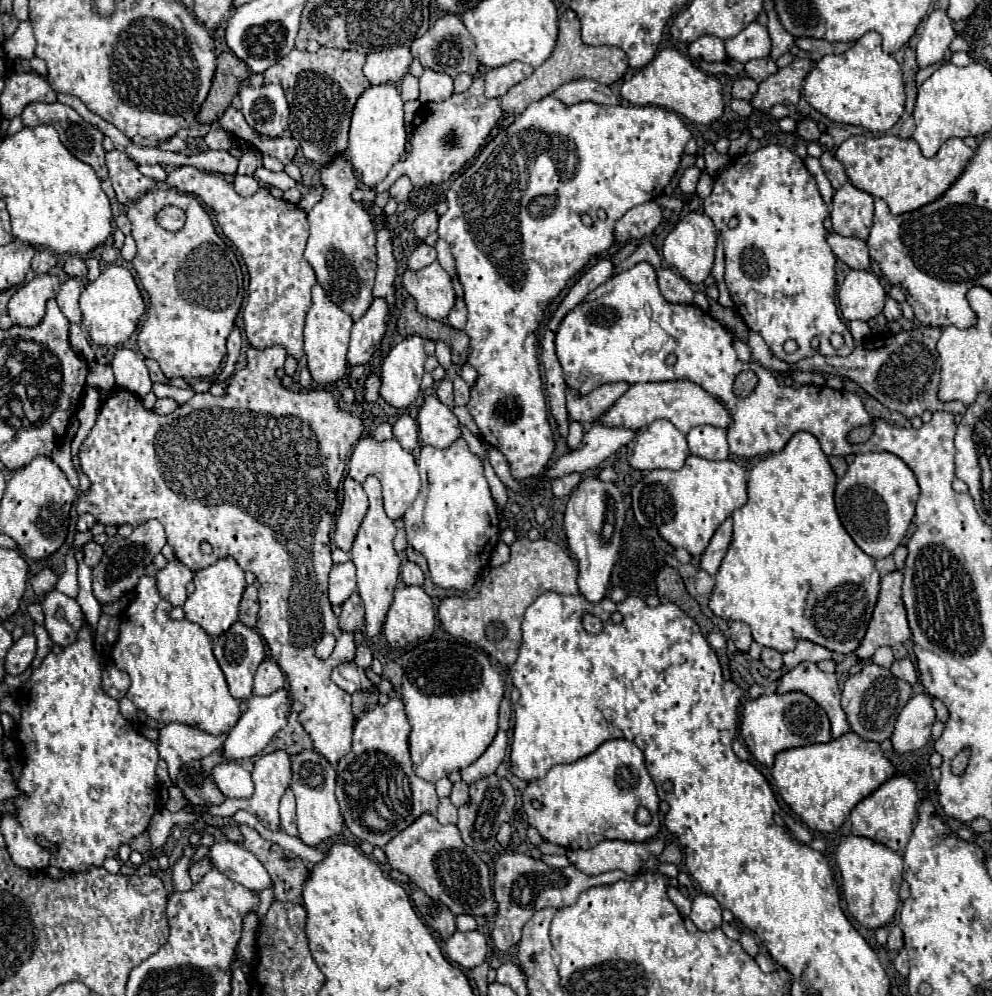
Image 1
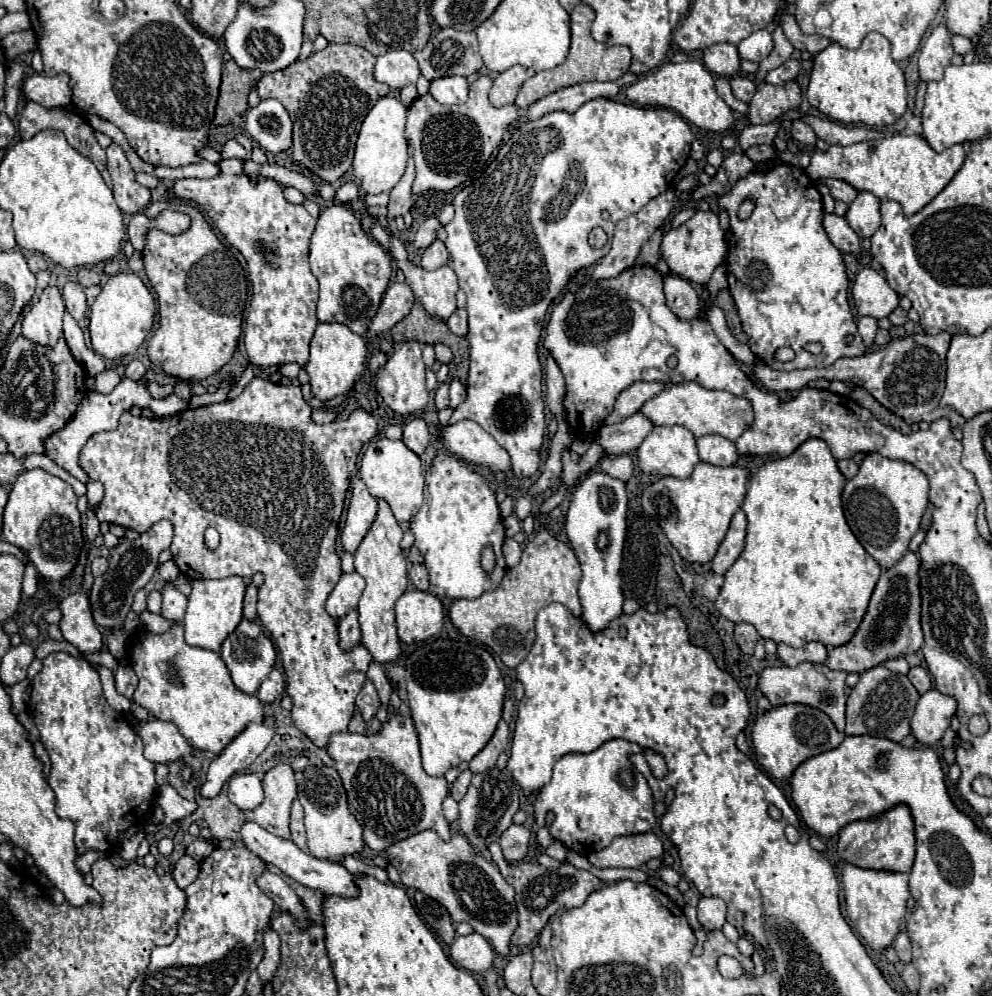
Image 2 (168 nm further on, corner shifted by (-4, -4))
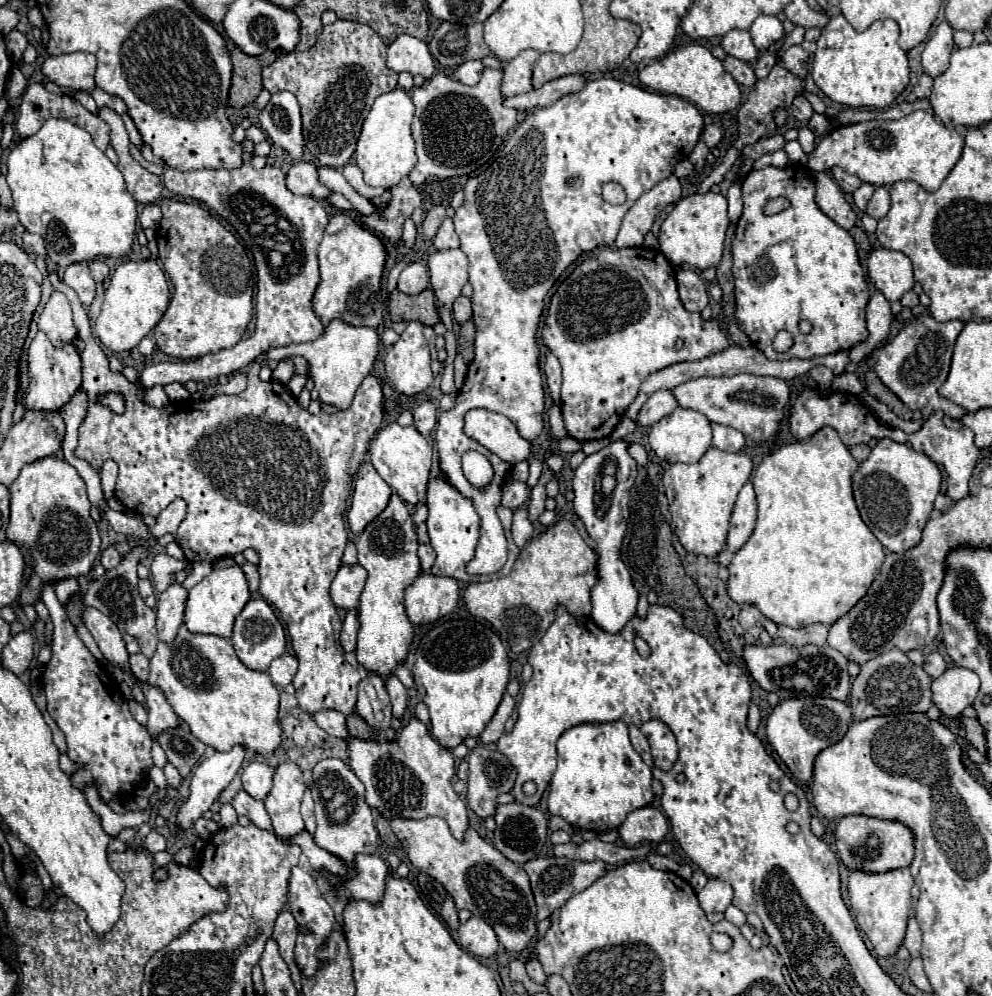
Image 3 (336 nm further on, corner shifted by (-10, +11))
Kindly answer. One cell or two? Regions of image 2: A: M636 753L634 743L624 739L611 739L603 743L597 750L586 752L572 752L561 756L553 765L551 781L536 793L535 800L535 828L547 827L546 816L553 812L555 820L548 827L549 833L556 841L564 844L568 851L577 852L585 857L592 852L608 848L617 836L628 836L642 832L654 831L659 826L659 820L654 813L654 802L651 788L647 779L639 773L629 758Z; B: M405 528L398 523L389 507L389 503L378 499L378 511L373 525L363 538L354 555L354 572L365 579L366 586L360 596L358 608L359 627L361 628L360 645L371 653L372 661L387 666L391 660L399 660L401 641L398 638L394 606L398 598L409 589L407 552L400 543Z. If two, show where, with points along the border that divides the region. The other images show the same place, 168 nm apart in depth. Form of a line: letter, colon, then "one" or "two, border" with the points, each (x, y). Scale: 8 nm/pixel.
A: one
B: one

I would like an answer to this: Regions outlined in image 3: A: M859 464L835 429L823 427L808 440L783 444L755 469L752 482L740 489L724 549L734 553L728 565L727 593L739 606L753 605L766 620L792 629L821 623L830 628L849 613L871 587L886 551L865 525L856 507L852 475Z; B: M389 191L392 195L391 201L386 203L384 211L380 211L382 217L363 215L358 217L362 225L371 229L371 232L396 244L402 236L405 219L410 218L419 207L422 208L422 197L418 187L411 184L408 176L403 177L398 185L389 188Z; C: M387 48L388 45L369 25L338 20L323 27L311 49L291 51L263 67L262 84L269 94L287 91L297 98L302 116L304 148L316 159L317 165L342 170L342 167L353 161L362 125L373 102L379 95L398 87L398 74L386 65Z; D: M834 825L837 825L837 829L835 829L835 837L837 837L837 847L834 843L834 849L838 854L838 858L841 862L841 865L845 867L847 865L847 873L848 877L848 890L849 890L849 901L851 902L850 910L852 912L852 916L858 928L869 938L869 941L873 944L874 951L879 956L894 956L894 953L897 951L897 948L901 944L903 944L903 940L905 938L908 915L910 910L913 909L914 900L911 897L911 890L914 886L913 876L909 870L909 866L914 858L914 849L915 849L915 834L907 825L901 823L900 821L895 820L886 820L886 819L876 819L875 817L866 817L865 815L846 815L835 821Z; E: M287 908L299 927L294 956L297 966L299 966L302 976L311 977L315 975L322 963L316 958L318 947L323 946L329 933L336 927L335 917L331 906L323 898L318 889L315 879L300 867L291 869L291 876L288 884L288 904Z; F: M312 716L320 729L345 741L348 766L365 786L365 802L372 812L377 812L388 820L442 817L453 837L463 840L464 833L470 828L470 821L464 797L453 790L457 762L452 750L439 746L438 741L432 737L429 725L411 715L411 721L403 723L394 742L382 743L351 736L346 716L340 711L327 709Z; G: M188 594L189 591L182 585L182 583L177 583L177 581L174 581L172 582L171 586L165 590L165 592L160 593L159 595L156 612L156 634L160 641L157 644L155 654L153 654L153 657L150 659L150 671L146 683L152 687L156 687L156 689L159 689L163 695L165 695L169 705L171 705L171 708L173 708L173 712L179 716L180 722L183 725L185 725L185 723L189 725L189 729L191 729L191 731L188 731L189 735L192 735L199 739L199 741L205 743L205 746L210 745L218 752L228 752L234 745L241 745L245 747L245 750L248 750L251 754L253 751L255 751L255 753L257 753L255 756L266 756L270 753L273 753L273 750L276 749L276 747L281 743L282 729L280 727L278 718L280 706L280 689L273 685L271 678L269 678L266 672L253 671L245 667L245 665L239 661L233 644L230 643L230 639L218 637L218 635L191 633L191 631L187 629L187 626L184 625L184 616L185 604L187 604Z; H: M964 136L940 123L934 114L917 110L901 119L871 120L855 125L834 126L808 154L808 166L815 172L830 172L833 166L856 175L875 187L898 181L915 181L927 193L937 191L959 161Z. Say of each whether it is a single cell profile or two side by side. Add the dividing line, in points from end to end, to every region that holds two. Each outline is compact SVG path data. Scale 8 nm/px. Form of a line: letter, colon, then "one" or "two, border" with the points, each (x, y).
A: two, border (752, 482), (757, 505), (754, 528), (746, 541), (734, 554)
B: one
C: one
D: two, border (908, 868), (905, 866), (881, 872), (867, 871), (860, 868), (847, 871)
E: one
F: one
G: two, border (183, 624), (178, 628), (171, 642), (168, 643), (160, 640)
H: one

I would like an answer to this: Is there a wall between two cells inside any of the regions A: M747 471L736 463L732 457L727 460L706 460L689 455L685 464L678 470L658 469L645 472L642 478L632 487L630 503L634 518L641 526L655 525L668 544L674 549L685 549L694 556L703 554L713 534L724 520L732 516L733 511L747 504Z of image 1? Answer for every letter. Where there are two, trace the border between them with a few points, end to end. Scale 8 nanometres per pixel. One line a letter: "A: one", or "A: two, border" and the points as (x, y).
A: one

